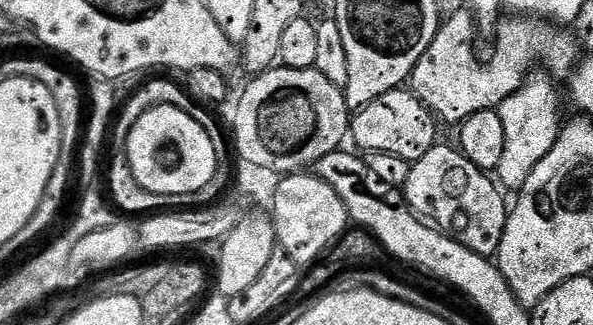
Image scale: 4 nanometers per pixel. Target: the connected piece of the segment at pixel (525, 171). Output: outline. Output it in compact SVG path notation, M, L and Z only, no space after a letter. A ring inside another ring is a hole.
M532 72L523 86L498 107L501 124L505 126L505 152L501 154L497 181L504 190L522 189L525 179L533 175L533 167L537 167L537 163L541 163L541 159L545 159L545 155L553 151L553 143L557 143L561 120L559 121L559 93L554 84L556 82L549 79L546 72Z

